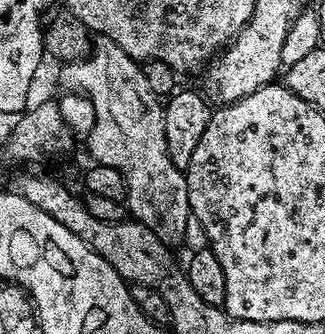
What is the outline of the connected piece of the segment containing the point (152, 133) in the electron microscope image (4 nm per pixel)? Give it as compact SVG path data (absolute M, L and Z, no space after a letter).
M100 37L84 59L60 67L60 83L68 91L81 87L92 102L96 124L88 135L88 151L95 162L110 165L126 181L126 211L135 222L146 225L163 243L176 245L186 233L190 218L185 172L170 161L166 149L164 103L150 89L143 66L114 41Z

